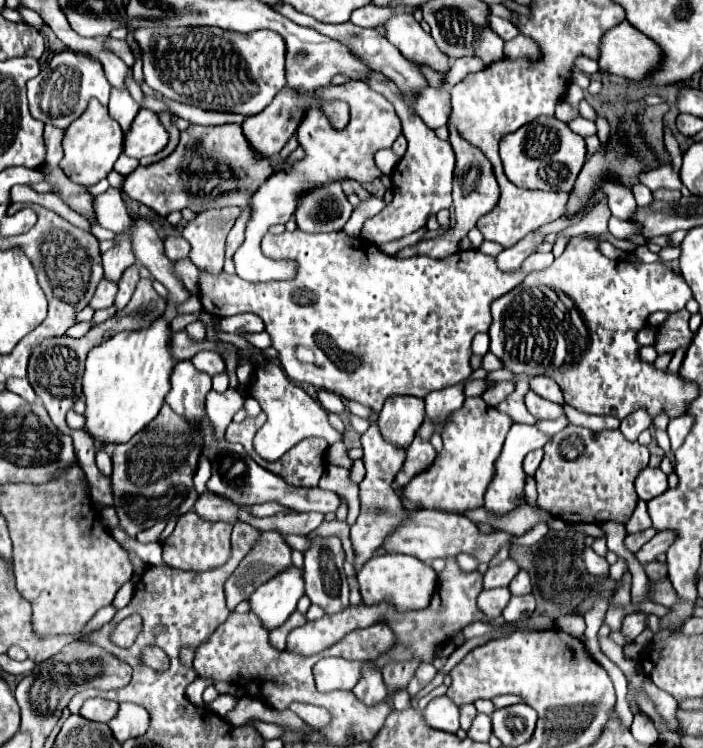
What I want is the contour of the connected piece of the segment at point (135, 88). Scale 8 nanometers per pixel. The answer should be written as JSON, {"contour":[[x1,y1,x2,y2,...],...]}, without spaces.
{"contour":[[130,70,130,72,128,73,128,76,126,77,126,86,129,93,131,93,131,96,133,97,133,99,139,104,141,108,144,94,140,86,134,80,132,70]]}

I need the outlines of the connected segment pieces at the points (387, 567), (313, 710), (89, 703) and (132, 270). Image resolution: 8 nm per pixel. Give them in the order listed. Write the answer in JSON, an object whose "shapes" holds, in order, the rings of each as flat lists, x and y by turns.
{"shapes":[[[384,554,370,558,362,566,358,574,358,584,360,584,362,600,368,602,368,606,372,602,392,602,394,606,400,606,400,610,420,610,432,598,432,590,436,588,436,572,432,566,412,556]],[[294,702,294,704,290,706,290,710,292,710,294,714,298,714,308,726,312,726,312,728,316,728,316,730,318,730,320,726,326,726,326,724,328,724,328,712,316,708,316,706,308,706,308,704,298,704,298,702]],[[92,698,86,700,80,708,80,716,94,720,94,722,110,722,118,712,118,702,104,700,104,698]],[[132,264,130,268,126,268,124,270,124,274,122,274,122,278,120,278,120,282,118,282,118,296,116,296,116,308,120,310,120,308,124,308,126,306,126,302,132,298,132,294,134,294,134,288,136,288,136,284,138,284,138,280,140,280,140,272,138,272,138,264]]]}

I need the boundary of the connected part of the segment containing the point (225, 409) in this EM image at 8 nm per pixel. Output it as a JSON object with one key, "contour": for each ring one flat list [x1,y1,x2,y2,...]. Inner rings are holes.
{"contour":[[228,388,224,394,218,394,212,390,208,394,206,410,208,410,208,416,214,424,216,438,222,439,225,436,226,426,232,422,232,416,236,414,236,410,242,404,244,404,244,398,238,394,238,390]]}

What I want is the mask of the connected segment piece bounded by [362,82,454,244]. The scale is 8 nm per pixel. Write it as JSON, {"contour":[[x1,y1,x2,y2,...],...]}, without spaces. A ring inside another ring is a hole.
{"contour":[[366,82,368,86,372,86,376,92,384,94,396,108,400,120,402,120,402,130,404,136,408,140,408,150,404,154,404,158,396,164,394,172,392,172,392,192,394,192,394,200,390,206,386,206,380,214,376,214,374,218,364,222,362,232,370,234,374,238,376,244,384,244,396,238,402,238,406,234,412,234,420,228,426,226,428,218,438,214,440,210,446,210,452,206,452,189,454,181,454,152,450,142,440,140,432,128,424,126,424,122,420,122,420,118,416,118,416,114,412,114,412,110,408,110,408,106,404,106,404,102,400,102,400,98,396,98,396,84,392,82,392,86,380,86,378,82]]}

